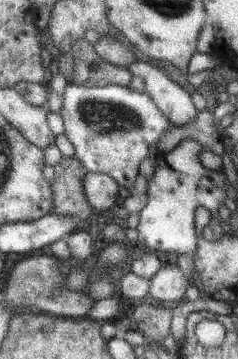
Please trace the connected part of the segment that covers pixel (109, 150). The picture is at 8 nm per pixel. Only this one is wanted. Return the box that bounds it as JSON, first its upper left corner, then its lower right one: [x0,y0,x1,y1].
[59,82,171,192]

